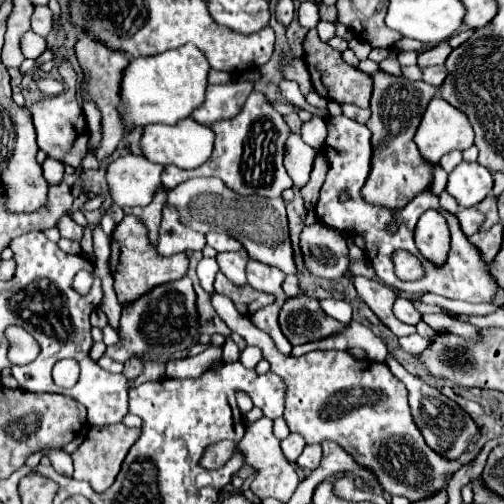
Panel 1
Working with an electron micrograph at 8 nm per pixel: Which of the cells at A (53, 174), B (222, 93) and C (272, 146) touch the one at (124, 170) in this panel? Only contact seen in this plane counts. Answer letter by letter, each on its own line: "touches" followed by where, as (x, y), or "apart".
A: apart
B: apart
C: touches (160, 177)

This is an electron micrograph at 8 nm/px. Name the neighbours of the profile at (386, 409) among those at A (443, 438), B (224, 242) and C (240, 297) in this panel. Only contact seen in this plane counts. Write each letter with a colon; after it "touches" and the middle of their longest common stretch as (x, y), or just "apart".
A: touches (407, 396)
B: apart
C: touches (232, 303)

